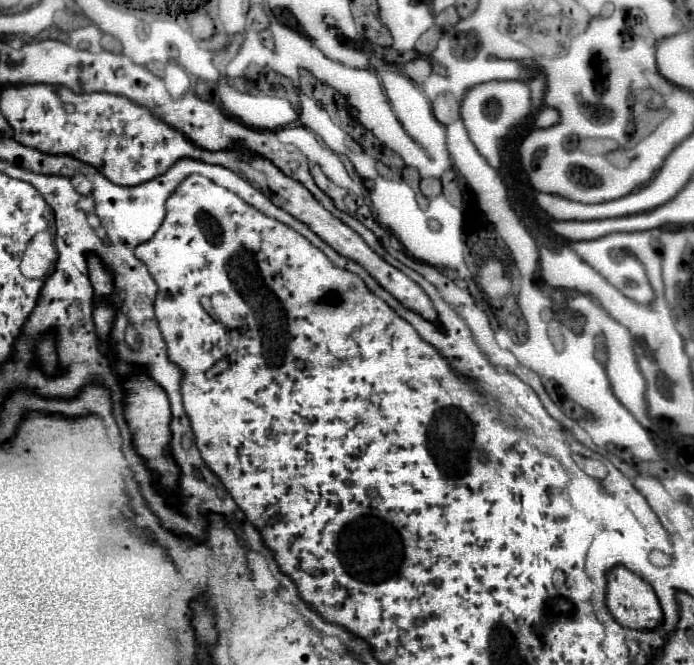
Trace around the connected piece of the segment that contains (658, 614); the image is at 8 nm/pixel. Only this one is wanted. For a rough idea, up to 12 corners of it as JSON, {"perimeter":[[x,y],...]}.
{"perimeter":[[622,564],[606,572],[606,606],[634,630],[652,630],[662,608],[652,586]]}

